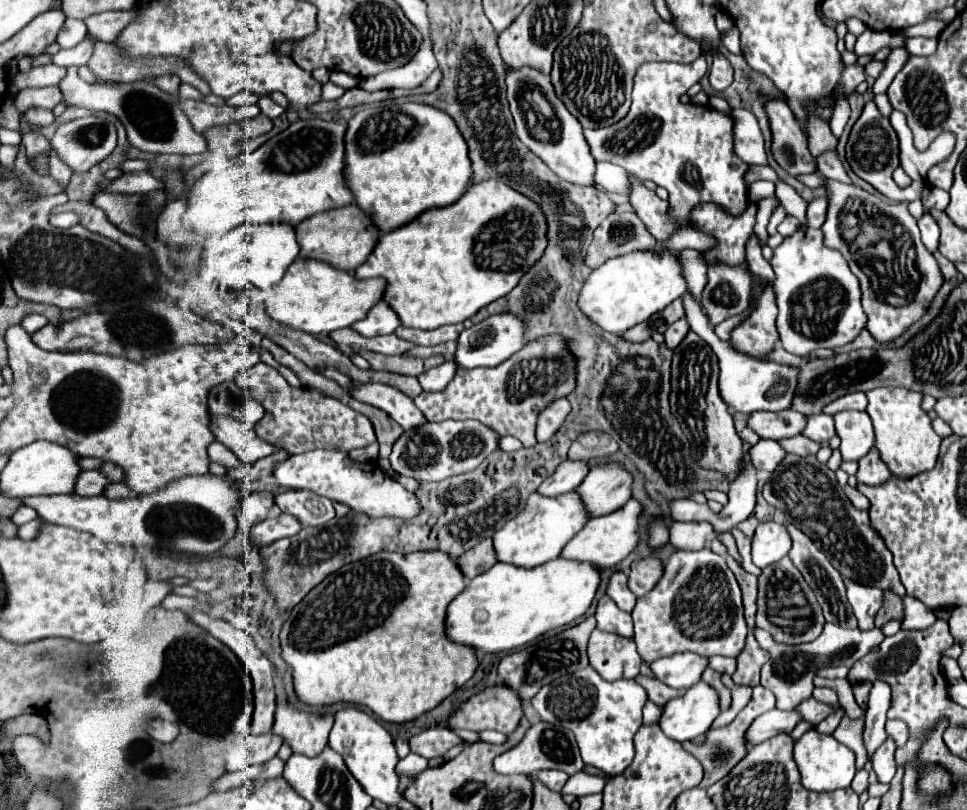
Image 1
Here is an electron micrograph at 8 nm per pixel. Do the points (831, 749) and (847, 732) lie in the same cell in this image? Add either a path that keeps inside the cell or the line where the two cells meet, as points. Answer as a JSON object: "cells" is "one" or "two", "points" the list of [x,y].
{"cells":"two","points":[[832,734],[840,743],[843,743],[846,747],[849,747],[854,752],[857,770]]}

